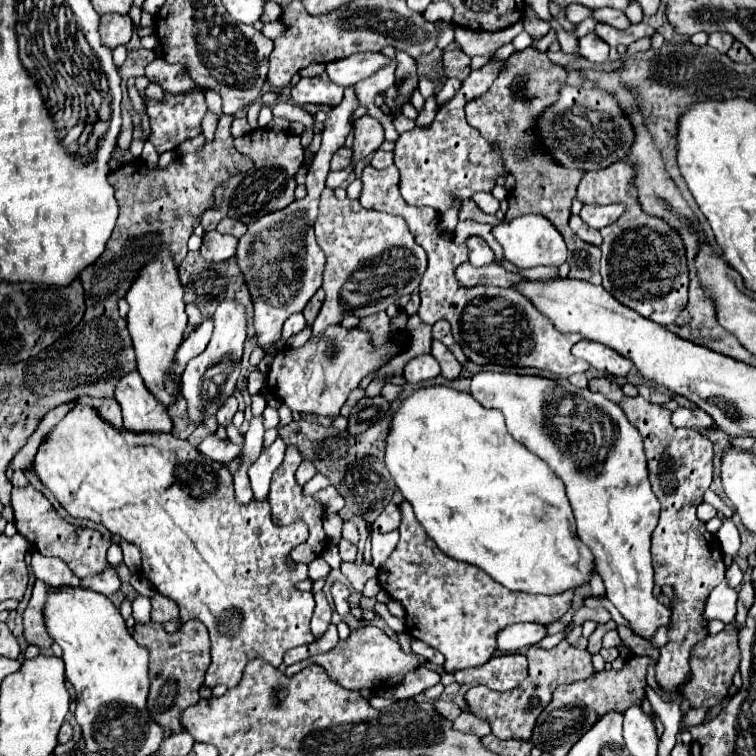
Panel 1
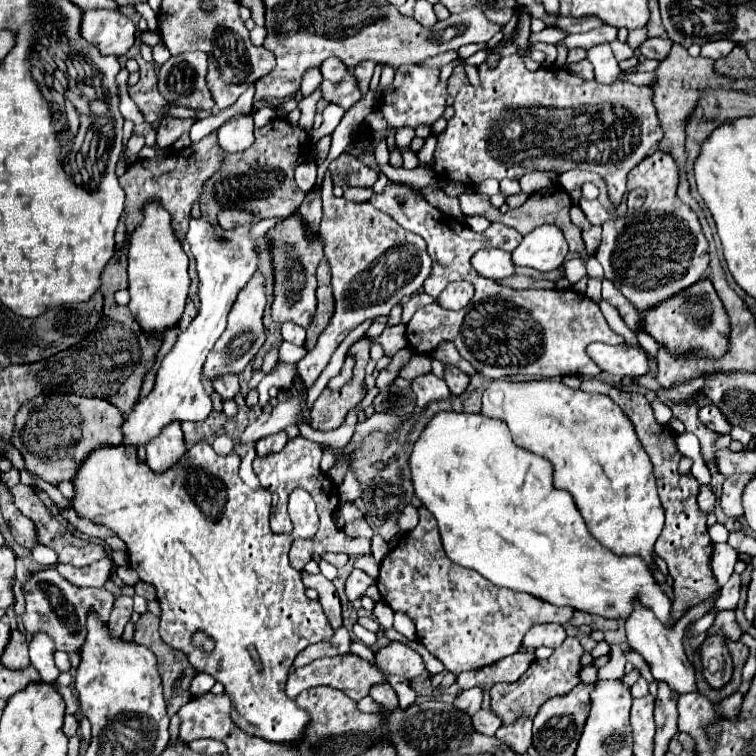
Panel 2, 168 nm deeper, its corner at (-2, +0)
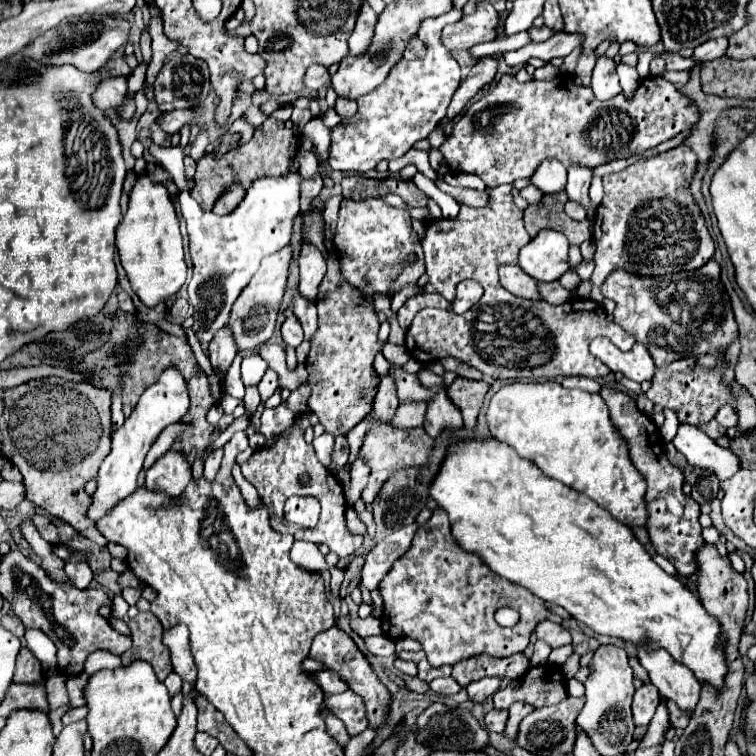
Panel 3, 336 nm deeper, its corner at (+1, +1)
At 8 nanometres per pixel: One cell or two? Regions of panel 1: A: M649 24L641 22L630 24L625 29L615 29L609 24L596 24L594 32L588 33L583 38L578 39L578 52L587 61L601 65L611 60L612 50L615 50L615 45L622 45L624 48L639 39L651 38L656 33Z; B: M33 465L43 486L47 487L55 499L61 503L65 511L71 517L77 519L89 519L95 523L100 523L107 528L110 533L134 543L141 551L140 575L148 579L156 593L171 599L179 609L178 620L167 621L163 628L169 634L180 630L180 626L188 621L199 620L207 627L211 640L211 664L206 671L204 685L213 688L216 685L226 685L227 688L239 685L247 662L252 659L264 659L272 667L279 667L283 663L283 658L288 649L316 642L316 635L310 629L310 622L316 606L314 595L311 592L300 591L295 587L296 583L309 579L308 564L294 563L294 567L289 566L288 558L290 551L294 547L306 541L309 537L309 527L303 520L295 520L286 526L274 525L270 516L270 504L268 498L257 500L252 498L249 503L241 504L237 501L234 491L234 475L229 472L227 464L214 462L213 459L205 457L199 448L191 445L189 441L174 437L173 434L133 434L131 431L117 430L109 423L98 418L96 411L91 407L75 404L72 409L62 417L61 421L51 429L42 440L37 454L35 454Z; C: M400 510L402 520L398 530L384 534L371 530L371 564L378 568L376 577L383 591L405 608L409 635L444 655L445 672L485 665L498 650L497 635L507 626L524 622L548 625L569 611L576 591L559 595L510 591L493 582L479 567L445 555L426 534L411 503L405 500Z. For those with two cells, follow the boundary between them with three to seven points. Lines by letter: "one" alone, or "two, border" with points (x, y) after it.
A: two, border (593, 34), (603, 41), (612, 49)
B: one
C: two, border (398, 529), (399, 538), (393, 550), (377, 567)

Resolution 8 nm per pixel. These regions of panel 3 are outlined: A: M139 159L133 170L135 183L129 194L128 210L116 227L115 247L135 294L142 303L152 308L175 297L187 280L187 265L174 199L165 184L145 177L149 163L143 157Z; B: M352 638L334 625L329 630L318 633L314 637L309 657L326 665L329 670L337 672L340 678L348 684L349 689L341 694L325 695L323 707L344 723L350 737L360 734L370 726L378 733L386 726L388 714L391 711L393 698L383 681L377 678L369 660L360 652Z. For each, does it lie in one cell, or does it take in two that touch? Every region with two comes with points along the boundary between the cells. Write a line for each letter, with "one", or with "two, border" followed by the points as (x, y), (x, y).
A: one
B: two, border (349, 689), (354, 691), (363, 700), (369, 725)

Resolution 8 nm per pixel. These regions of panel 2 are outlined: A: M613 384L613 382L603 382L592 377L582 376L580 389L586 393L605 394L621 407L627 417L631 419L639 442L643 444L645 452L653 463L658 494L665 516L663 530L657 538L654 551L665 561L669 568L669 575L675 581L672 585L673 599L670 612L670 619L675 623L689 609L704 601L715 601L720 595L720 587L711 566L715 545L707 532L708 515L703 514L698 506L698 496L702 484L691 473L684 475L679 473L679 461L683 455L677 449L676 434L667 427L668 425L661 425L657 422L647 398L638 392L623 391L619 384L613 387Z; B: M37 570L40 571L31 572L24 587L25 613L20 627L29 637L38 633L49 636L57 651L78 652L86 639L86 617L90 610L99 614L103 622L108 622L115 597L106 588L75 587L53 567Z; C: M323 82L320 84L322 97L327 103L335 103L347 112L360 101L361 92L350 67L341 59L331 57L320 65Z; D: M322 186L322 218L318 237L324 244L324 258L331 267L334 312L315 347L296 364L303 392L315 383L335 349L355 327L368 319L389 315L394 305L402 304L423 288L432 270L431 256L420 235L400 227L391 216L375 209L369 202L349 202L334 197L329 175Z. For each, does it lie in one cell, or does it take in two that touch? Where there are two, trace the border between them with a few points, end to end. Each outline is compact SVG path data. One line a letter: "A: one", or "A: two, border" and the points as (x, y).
A: one
B: one
C: two, border (350, 72), (337, 82), (331, 82), (327, 79), (323, 80)
D: one

